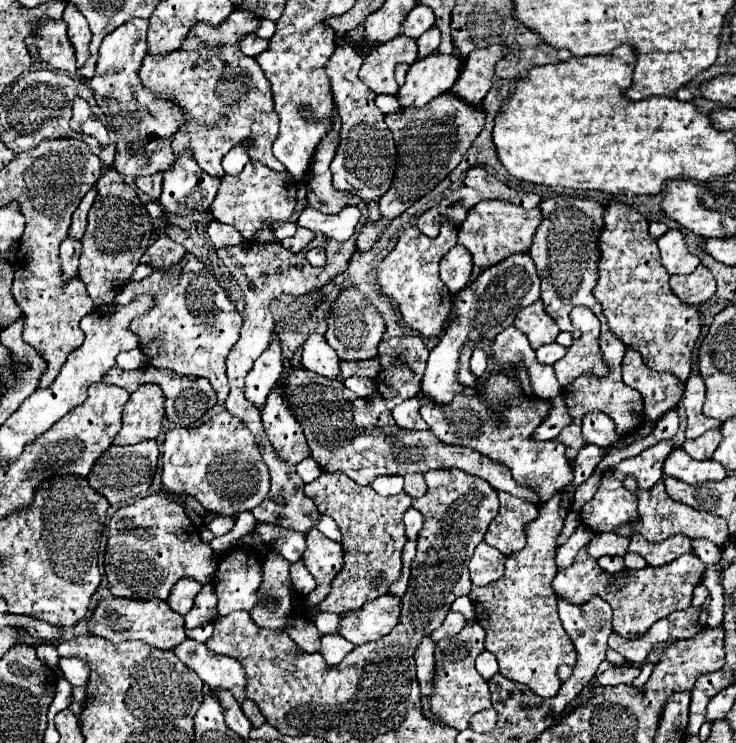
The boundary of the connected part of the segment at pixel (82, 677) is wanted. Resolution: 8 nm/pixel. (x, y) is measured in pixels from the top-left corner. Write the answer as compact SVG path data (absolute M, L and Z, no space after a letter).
M61 659L59 669L63 671L65 679L71 685L85 685L87 683L87 663L79 659Z

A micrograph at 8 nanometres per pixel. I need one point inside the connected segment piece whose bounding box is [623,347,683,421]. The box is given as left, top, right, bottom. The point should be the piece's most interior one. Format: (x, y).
(661, 392)

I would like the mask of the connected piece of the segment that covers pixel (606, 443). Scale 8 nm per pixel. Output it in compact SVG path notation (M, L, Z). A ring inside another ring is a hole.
M591 411L583 417L583 437L587 443L593 443L597 447L611 447L613 443L625 439L615 431L615 423L599 411Z

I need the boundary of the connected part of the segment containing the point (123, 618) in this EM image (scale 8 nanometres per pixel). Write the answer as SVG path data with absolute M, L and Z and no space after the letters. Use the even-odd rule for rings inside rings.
M125 597L101 599L95 611L91 613L91 617L87 619L87 631L91 635L105 637L111 643L123 643L129 639L137 639L157 649L171 649L187 637L183 629L183 617L175 613L163 599L151 599L151 601L125 599Z

